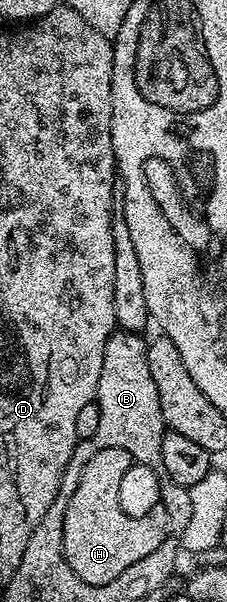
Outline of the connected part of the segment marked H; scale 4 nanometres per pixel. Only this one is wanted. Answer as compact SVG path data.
M107 447L92 455L86 465L80 468L77 484L71 489L71 496L63 507L63 552L74 574L88 585L108 585L123 570L129 569L135 562L152 554L169 535L168 515L163 506L156 507L140 517L124 514L118 504L120 478L134 463L132 453L121 447Z

